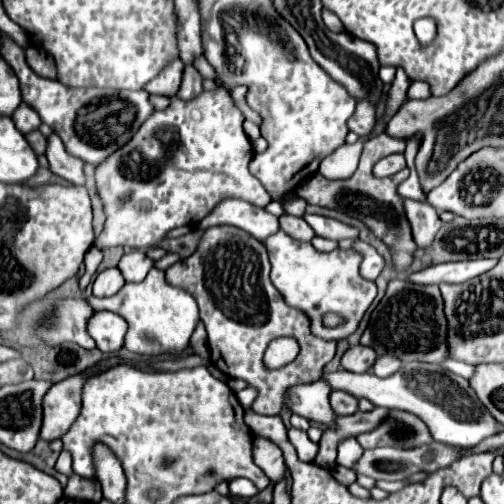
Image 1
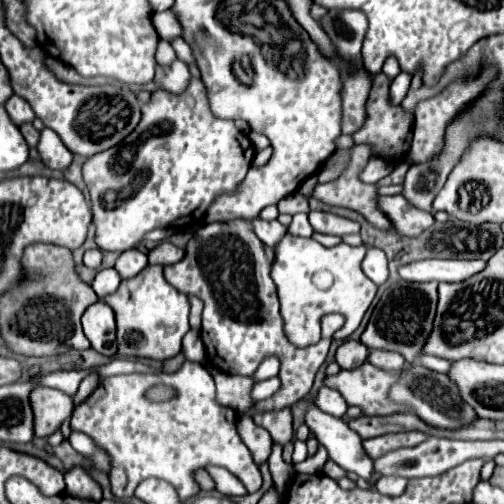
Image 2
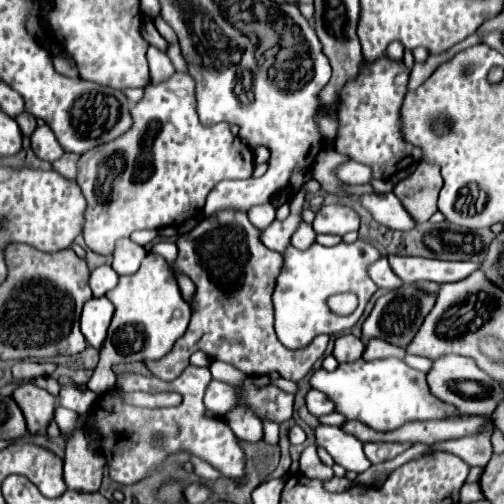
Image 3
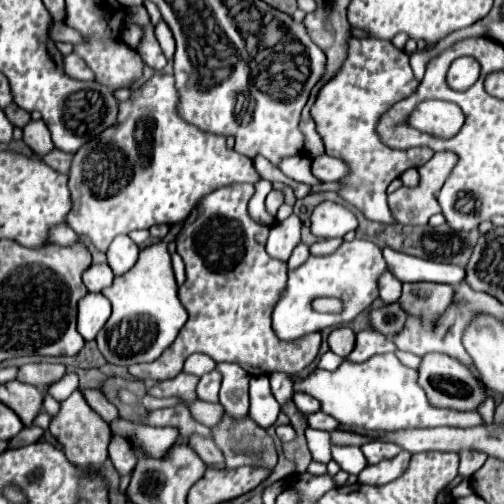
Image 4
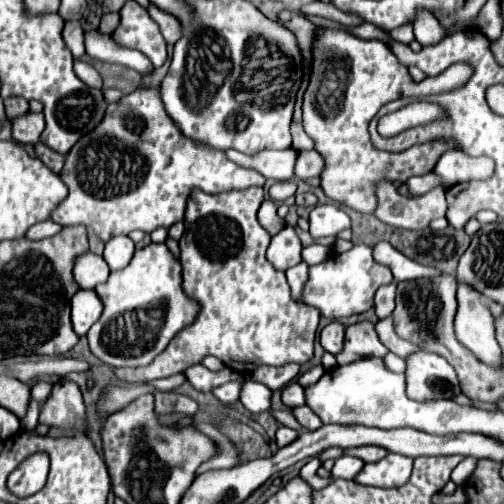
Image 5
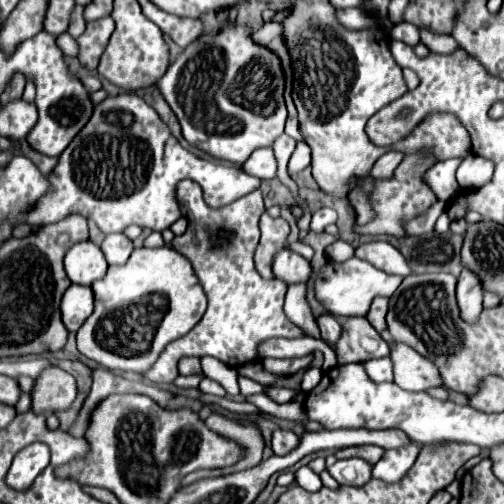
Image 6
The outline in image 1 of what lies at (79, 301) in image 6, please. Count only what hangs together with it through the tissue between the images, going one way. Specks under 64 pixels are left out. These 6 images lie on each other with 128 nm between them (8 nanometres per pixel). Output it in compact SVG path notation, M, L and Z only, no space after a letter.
M94 312L88 322L88 332L104 354L114 354L124 346L126 328L126 320L114 312Z

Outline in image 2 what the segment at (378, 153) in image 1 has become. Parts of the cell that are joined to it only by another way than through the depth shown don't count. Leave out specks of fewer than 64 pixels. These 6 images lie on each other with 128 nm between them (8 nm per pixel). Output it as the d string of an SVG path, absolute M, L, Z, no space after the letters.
M358 144L358 146L354 146L354 150L352 150L352 160L350 160L350 166L346 168L344 176L340 176L340 178L334 180L334 182L316 184L314 190L312 190L312 198L320 200L320 202L324 202L324 204L330 204L330 206L342 206L342 208L356 210L356 212L360 212L372 226L390 232L390 230L394 230L394 226L392 226L390 218L388 218L388 216L380 210L380 206L378 206L378 188L382 188L382 186L386 186L386 184L400 184L400 182L404 182L410 165L397 165L397 167L394 168L394 172L392 172L390 176L386 176L384 180L380 180L378 184L364 184L364 182L360 180L360 172L364 170L364 166L368 164L368 160L370 160L372 156L374 156L374 152L372 152L372 146L370 146L370 144Z

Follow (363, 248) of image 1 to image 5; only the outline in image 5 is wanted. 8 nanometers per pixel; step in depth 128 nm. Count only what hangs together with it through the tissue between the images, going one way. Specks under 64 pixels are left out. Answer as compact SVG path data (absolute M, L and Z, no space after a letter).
M396 282L384 284L384 286L378 288L374 308L376 308L376 314L378 314L380 320L392 314L392 310L394 310L394 298L396 298Z

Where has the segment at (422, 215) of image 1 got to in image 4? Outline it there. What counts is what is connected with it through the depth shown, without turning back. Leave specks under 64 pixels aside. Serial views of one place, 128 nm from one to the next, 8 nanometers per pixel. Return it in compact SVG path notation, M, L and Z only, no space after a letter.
M352 38L348 60L344 68L318 92L316 104L312 108L312 118L320 128L320 136L326 146L328 156L336 156L352 168L348 180L342 180L344 188L340 196L356 206L368 220L382 224L396 224L388 208L388 184L410 168L410 162L428 162L434 152L430 148L410 148L394 150L388 148L376 126L382 114L398 100L410 96L418 88L418 80L412 74L406 54L392 46L392 42L372 40L372 38Z

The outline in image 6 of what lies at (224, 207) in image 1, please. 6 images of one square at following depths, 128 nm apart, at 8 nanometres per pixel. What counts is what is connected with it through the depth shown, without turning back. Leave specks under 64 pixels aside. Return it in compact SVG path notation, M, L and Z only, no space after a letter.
M284 246L276 252L272 260L272 272L274 276L282 278L286 284L294 284L296 280L308 280L312 274L312 266L300 254Z

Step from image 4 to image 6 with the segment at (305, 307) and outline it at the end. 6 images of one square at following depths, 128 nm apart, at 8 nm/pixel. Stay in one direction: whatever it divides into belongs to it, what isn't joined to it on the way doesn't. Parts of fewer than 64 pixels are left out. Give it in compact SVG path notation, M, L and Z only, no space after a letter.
M352 256L346 262L330 260L314 274L314 296L328 312L332 312L332 316L366 316L372 300L376 296L392 296L400 282L400 276L390 276L370 262Z

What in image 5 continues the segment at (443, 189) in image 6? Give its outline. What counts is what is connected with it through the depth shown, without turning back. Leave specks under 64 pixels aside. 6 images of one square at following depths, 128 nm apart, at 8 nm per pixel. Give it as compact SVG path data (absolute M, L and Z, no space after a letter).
M428 172L428 174L424 174L424 176L412 176L412 178L408 178L406 180L406 186L408 186L408 190L410 190L410 194L424 194L424 192L428 192L432 186L436 186L436 174L432 174L432 172Z

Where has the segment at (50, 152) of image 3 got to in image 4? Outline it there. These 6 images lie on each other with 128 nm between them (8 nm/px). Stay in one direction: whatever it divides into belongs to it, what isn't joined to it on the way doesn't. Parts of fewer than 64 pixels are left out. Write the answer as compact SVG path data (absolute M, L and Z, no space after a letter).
M38 120L38 122L30 122L28 128L24 128L24 142L38 154L38 156L46 156L48 152L54 150L54 142L50 138L50 130L48 126Z

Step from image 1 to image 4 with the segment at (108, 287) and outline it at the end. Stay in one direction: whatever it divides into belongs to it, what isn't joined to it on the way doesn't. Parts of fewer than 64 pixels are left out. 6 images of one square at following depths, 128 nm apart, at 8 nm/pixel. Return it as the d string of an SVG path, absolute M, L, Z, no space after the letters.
M92 264L84 274L84 284L88 292L102 292L114 282L114 272L108 264Z

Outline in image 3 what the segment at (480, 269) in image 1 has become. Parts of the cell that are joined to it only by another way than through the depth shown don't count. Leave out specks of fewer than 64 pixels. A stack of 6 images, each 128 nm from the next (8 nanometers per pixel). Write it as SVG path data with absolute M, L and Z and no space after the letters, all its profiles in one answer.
M388 256L394 274L402 282L456 282L470 276L478 264L476 262L444 262L444 260L428 260L414 256Z

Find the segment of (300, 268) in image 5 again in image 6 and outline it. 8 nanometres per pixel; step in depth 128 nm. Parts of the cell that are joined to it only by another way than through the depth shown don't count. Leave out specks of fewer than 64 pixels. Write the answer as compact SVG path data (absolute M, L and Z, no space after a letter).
M296 282L288 286L288 294L286 294L286 304L284 304L284 312L288 314L288 318L294 324L300 324L308 336L312 338L320 338L316 320L312 316L310 304L306 300L306 290L308 290L308 282Z

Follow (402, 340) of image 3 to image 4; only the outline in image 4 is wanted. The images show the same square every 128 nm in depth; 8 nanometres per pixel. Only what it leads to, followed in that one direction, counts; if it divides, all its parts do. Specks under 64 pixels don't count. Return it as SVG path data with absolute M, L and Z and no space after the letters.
M400 302L382 304L370 312L370 326L386 338L394 338L398 332L402 332L408 316L410 314L400 306Z

